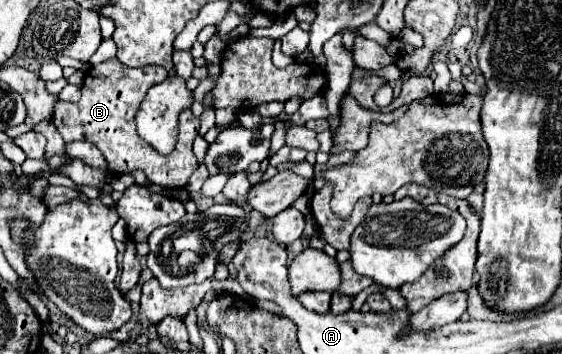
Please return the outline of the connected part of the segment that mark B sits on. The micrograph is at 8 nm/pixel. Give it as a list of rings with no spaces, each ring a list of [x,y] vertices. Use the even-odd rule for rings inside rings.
[[[117,57],[107,59],[95,67],[91,67],[85,75],[83,83],[83,95],[77,103],[67,103],[57,99],[53,107],[53,123],[61,137],[71,143],[77,139],[91,141],[99,147],[103,157],[107,159],[111,173],[121,175],[133,169],[139,169],[147,175],[151,183],[161,183],[165,189],[183,189],[193,175],[193,171],[199,167],[199,161],[193,153],[193,141],[199,135],[200,120],[195,117],[190,109],[186,109],[179,116],[179,135],[175,149],[171,155],[159,155],[151,149],[135,131],[135,113],[139,109],[139,103],[147,95],[147,89],[159,81],[167,79],[167,71],[159,65],[147,65],[141,69],[133,69],[123,65]]]

